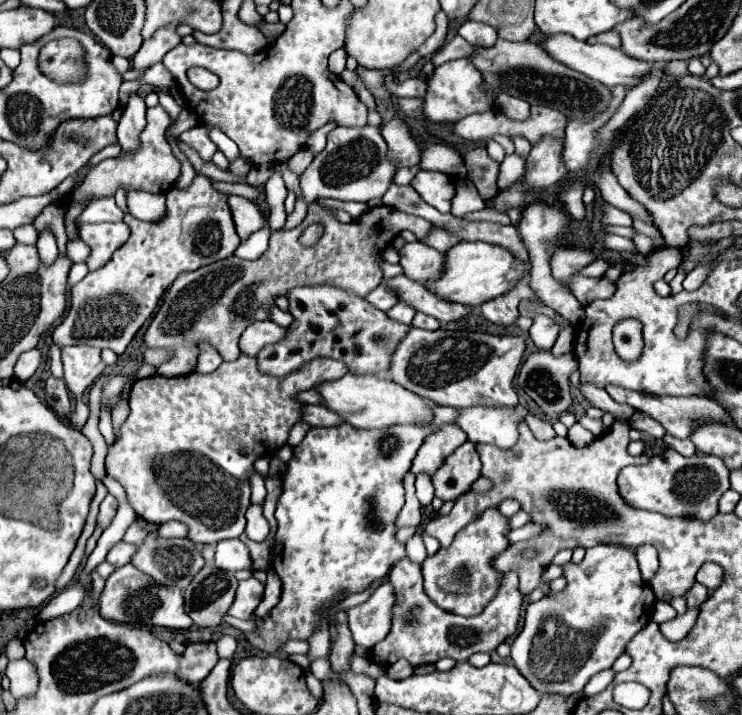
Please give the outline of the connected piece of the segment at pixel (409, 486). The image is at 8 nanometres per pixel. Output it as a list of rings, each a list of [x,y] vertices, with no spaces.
[[[408,471],[404,475],[404,489],[406,489],[406,505],[402,507],[396,525],[418,525],[420,523],[420,501],[414,495],[414,475]]]

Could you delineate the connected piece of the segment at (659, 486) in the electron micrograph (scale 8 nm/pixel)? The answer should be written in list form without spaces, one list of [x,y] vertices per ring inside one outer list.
[[[674,449],[650,457],[646,465],[624,467],[618,473],[618,493],[634,509],[652,509],[668,517],[694,517],[710,521],[718,513],[718,499],[726,491],[726,467],[714,455],[684,457]]]

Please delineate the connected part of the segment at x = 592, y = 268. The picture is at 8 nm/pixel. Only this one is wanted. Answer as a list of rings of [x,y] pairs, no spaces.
[[[596,259],[594,263],[590,263],[586,269],[582,269],[580,273],[586,277],[602,277],[606,273],[606,269],[612,265],[612,261],[608,259]]]

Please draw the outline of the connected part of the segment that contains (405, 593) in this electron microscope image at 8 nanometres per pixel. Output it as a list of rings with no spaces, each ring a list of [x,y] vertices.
[[[400,559],[394,563],[392,571],[388,573],[388,581],[394,585],[396,603],[392,609],[392,629],[388,637],[372,647],[372,661],[392,665],[398,659],[408,659],[414,667],[436,663],[442,657],[452,657],[456,661],[466,661],[472,653],[490,653],[500,643],[510,639],[518,629],[520,607],[524,595],[518,591],[518,577],[516,573],[506,573],[498,595],[486,605],[480,615],[474,617],[460,617],[440,609],[424,591],[422,587],[422,565],[410,559]]]

